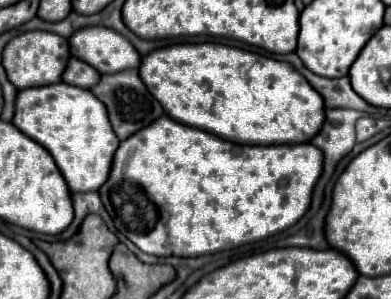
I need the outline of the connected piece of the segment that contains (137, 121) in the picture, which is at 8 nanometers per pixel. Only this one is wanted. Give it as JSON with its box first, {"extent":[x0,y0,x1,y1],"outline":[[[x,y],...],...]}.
{"extent":[90,68,164,140],"outline":[[[128,68],[128,72],[116,72],[116,76],[100,76],[100,78],[102,80],[96,86],[92,86],[90,92],[106,106],[110,124],[120,140],[126,140],[128,136],[132,136],[140,128],[146,128],[164,114],[160,102],[146,90],[136,68]]]}

